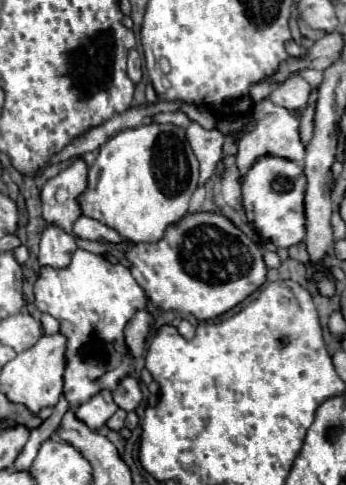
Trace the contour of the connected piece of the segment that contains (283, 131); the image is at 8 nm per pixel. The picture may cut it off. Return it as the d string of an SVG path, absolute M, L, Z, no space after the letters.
M264 98L258 104L254 104L254 120L256 120L254 128L250 132L246 132L238 142L236 162L238 162L240 174L246 174L248 166L252 166L252 162L256 162L256 158L260 158L264 154L276 154L282 158L290 158L296 164L304 162L306 144L300 140L300 130L298 130L300 128L300 114L298 112L290 112L290 110L276 106Z

